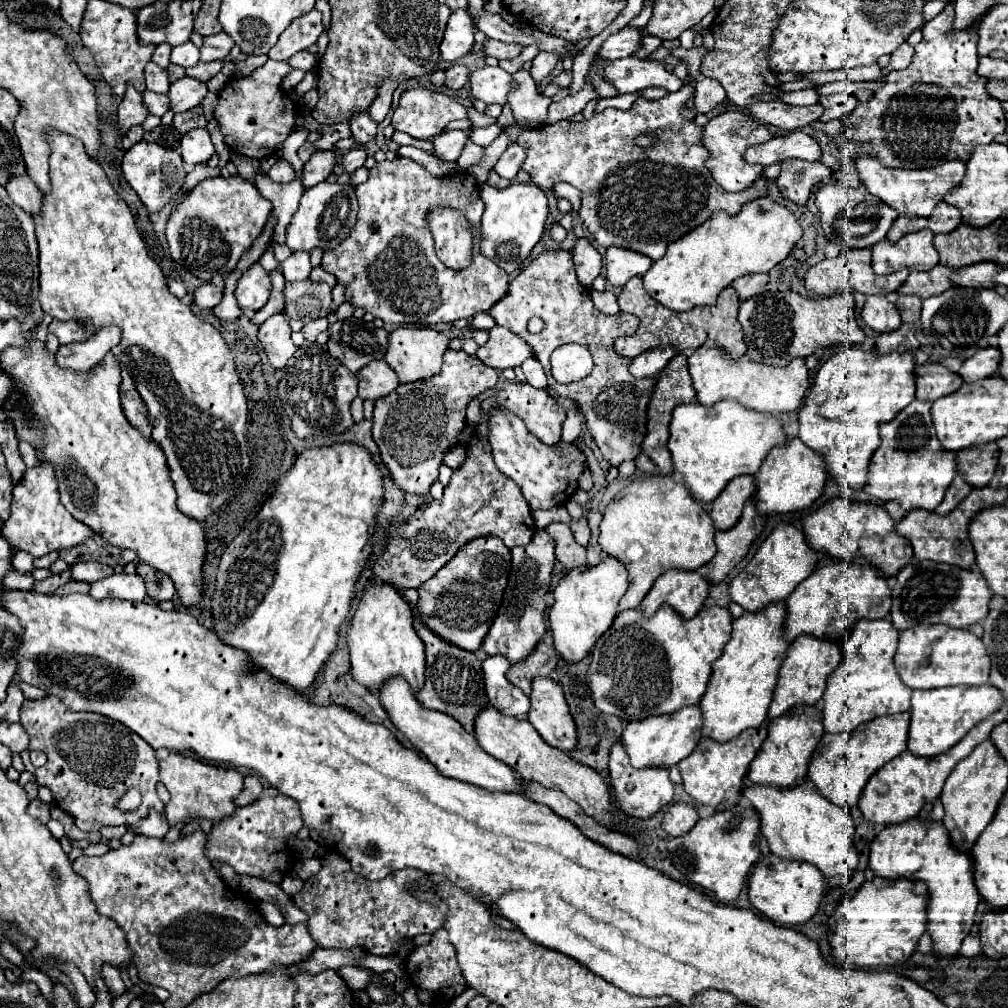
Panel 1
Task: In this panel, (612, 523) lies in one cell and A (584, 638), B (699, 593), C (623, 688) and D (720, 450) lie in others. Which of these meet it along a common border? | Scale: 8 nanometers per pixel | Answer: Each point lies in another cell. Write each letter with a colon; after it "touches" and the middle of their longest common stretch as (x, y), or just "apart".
A: touches (627, 575)
B: touches (659, 576)
C: touches (629, 608)
D: touches (692, 495)

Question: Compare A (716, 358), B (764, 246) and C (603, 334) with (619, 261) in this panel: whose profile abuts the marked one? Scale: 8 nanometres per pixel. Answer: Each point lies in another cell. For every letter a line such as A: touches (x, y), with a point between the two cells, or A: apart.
A: apart
B: touches (648, 269)
C: apart

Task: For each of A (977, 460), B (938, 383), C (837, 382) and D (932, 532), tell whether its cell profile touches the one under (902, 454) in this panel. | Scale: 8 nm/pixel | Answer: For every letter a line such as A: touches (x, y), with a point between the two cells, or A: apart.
A: touches (956, 463)
B: touches (924, 399)
C: touches (880, 439)
D: touches (922, 508)

